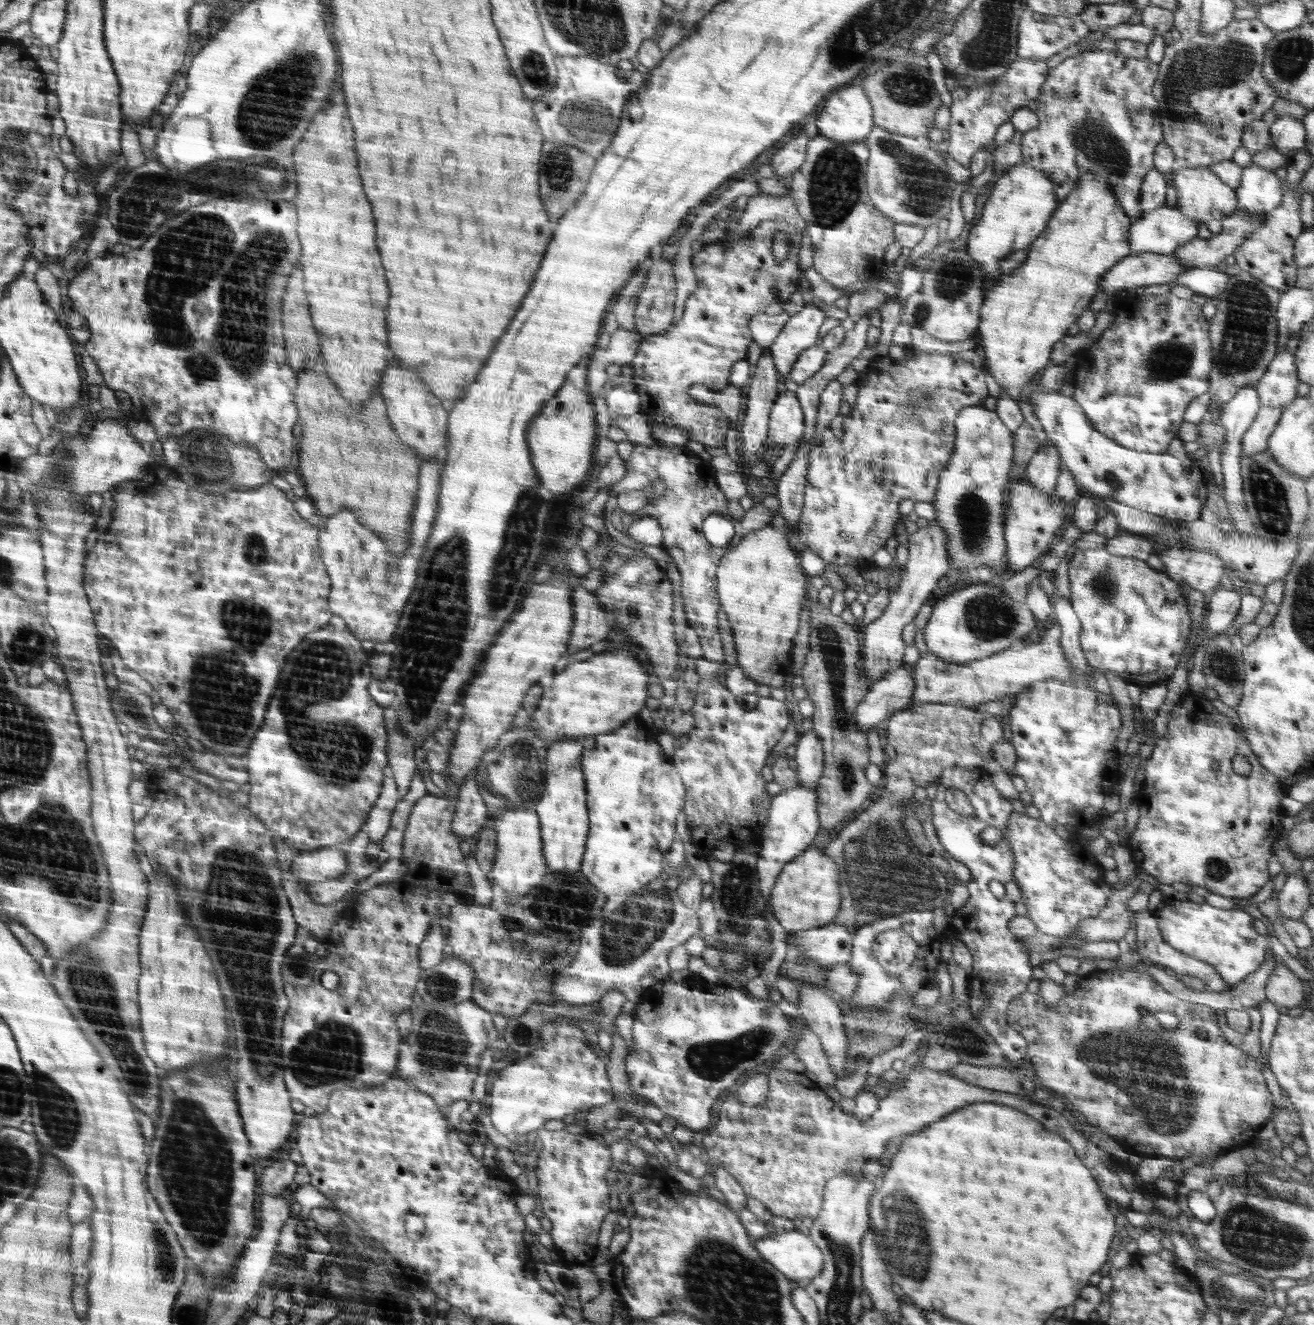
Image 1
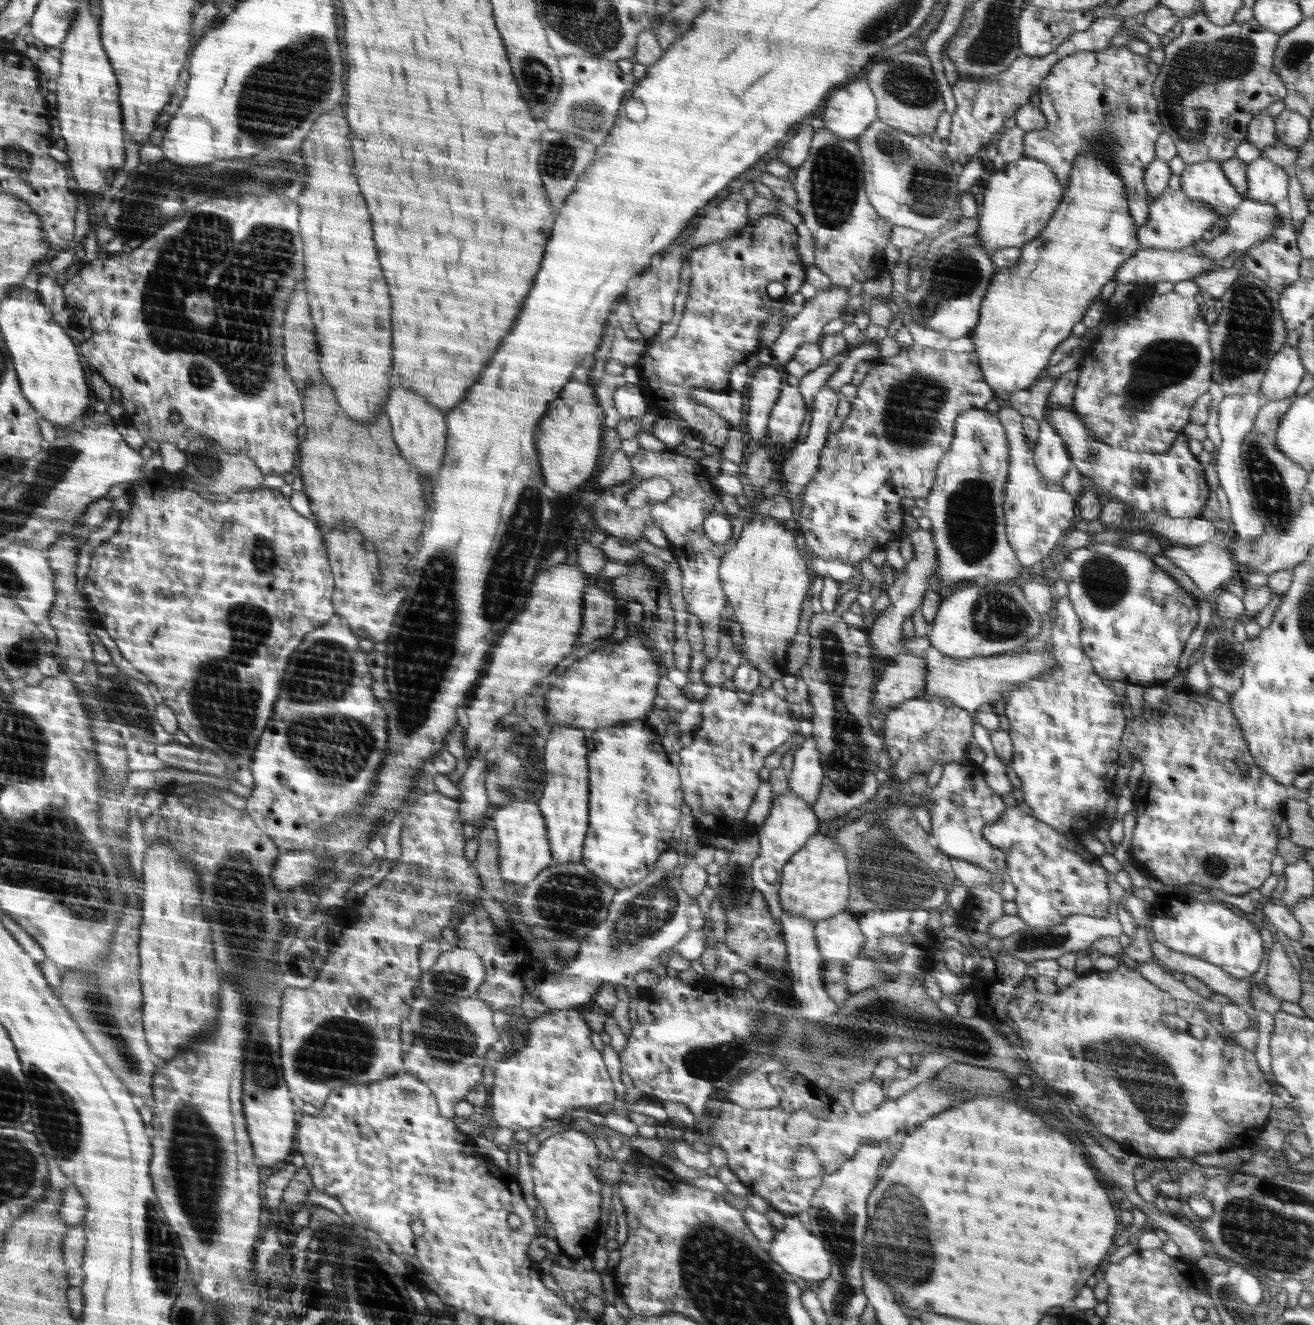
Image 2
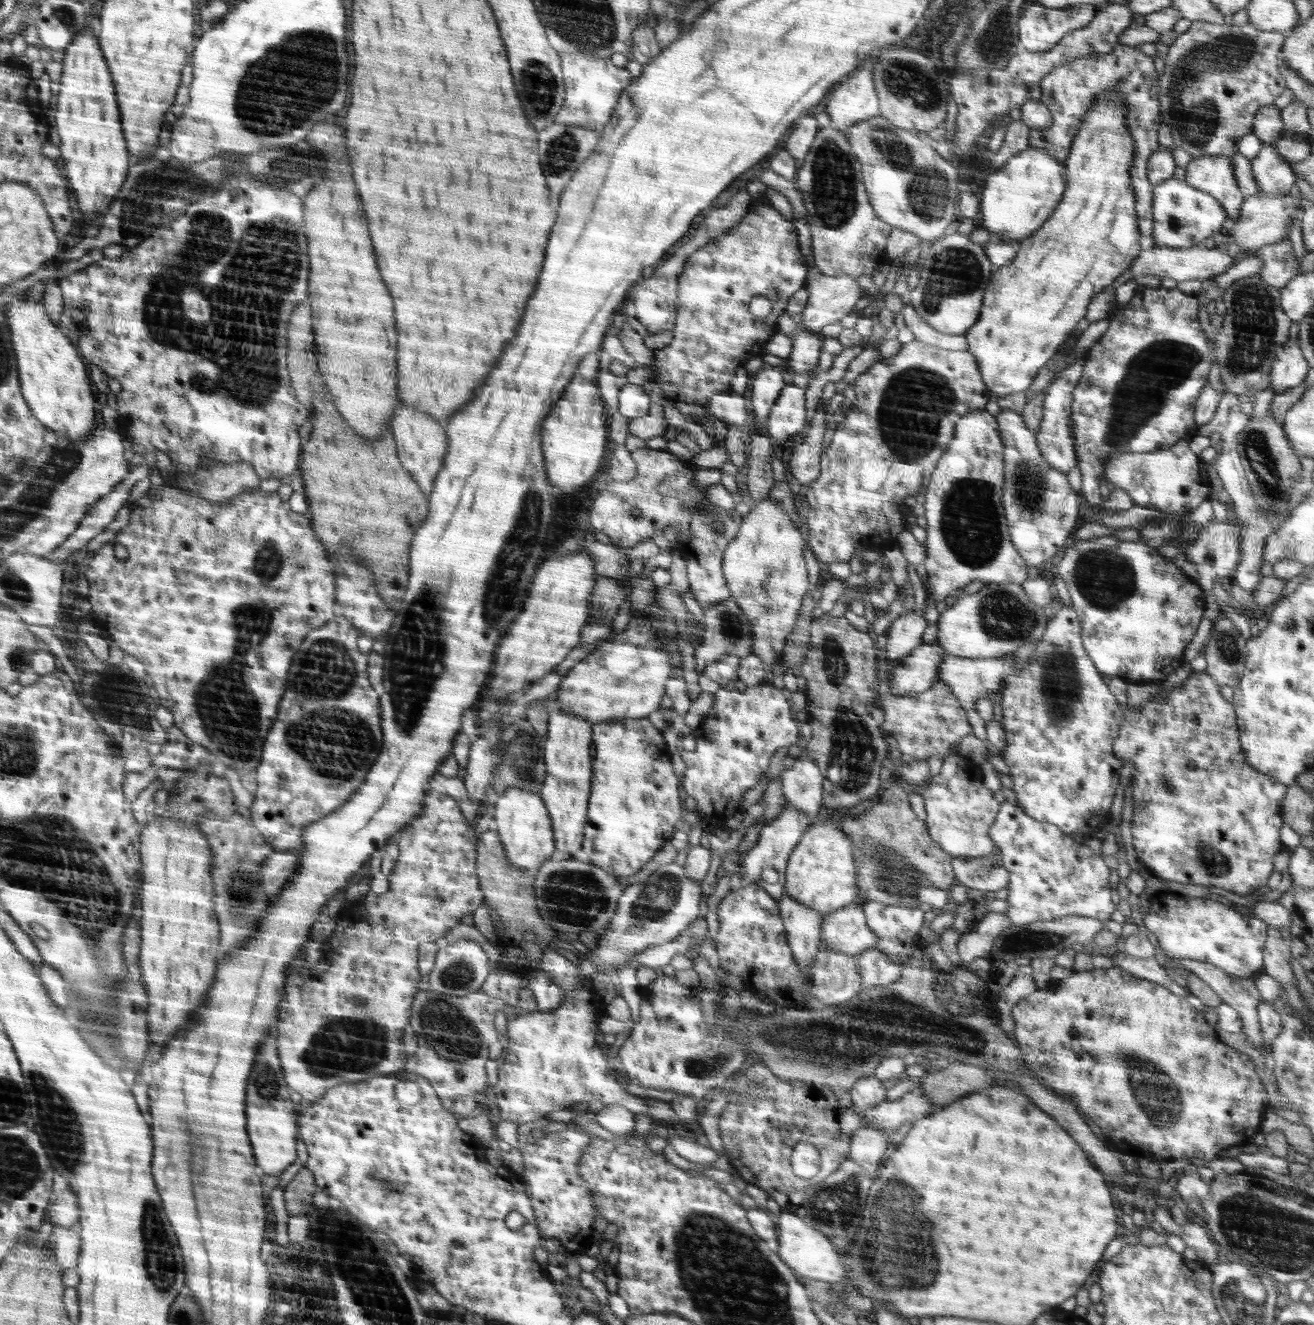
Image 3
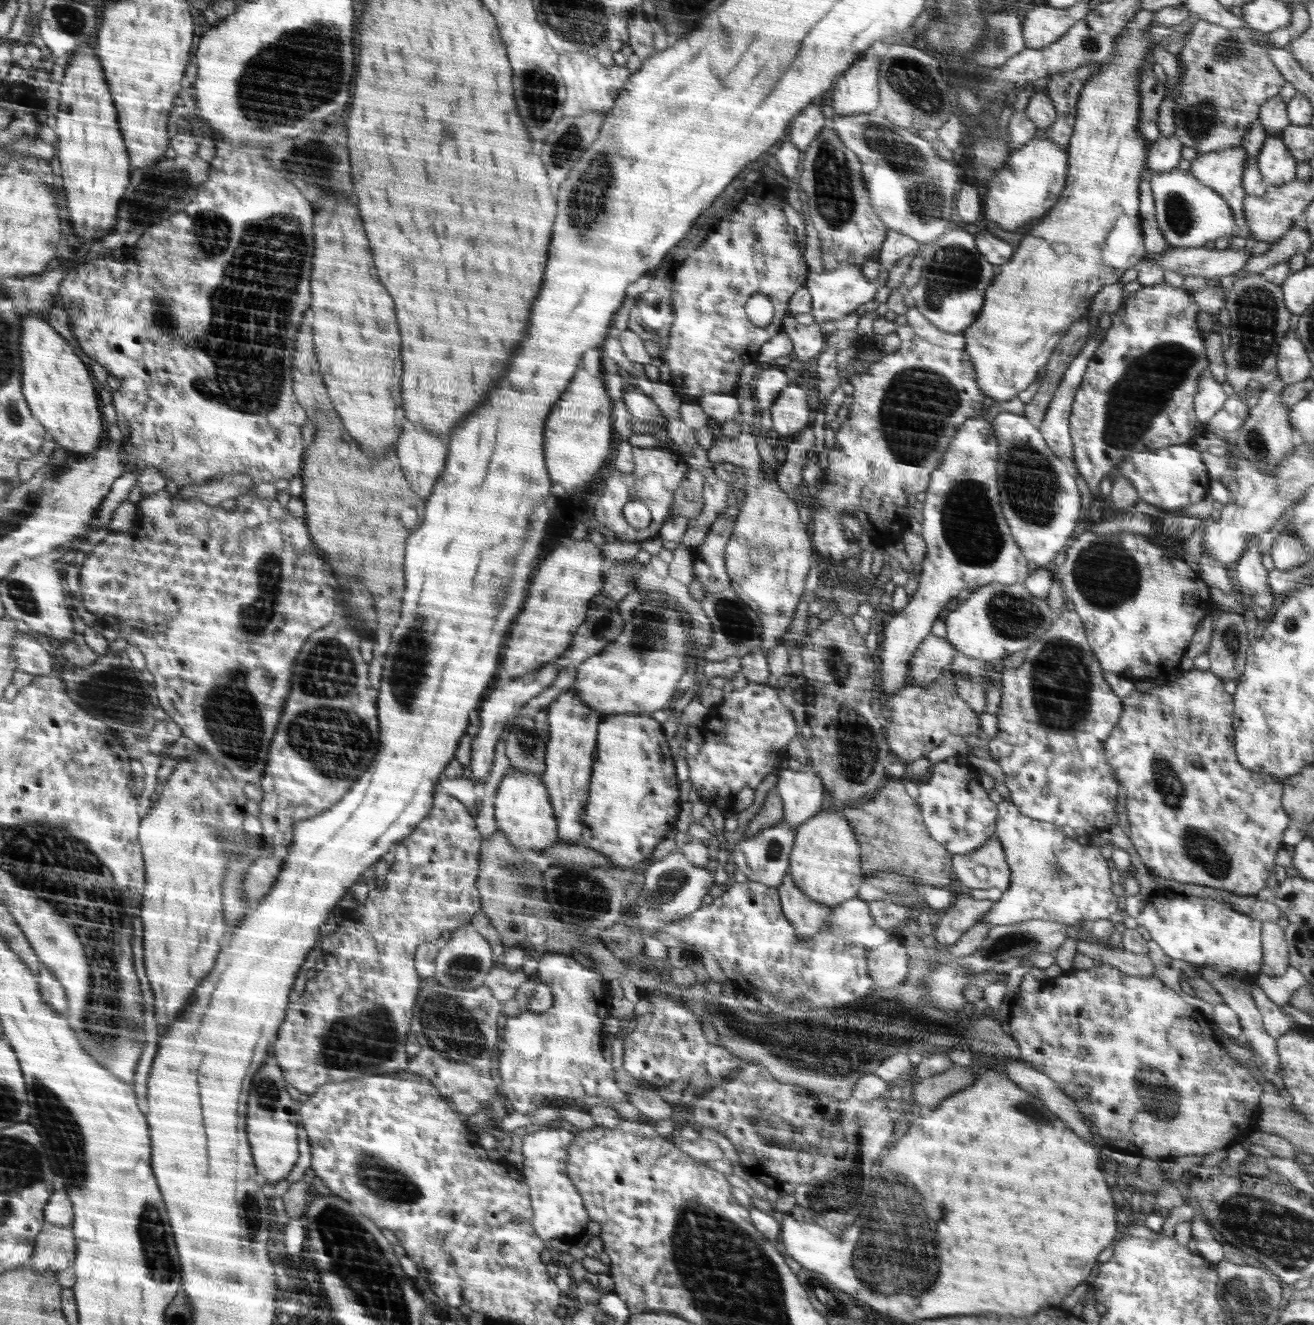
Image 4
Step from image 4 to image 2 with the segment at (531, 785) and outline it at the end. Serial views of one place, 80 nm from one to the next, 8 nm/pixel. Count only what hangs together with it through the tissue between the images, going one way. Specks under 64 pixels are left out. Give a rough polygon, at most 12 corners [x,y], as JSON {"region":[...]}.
{"region":[[538,804],[493,808],[501,877],[518,888],[551,866]]}

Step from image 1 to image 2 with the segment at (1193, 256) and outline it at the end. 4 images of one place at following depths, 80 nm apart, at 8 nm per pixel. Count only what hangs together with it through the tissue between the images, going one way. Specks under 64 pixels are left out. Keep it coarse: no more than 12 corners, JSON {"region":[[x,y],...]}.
{"region":[[1244,198],[1223,219],[1221,233],[1196,241],[1221,262],[1271,235],[1274,204]]}

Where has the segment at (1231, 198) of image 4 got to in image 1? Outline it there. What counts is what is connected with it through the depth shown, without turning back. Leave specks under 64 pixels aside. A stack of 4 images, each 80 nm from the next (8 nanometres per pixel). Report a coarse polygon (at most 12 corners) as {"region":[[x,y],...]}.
{"region":[[1211,166],[1176,168],[1176,206],[1206,223],[1234,214],[1235,189]]}

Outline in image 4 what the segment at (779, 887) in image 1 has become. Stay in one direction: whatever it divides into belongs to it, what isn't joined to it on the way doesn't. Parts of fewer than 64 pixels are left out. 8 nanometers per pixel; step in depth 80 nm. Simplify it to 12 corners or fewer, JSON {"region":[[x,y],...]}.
{"region":[[841,809],[797,828],[795,885],[833,908],[857,896],[862,852]]}

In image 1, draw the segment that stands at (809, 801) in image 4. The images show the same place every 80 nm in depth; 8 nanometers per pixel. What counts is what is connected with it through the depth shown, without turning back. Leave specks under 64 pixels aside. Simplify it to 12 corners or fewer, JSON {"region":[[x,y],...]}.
{"region":[[810,729],[801,732],[793,752],[798,786],[817,790],[823,744]]}

